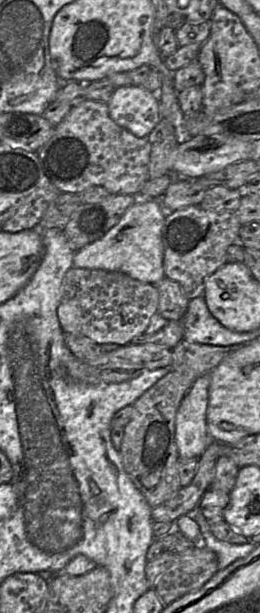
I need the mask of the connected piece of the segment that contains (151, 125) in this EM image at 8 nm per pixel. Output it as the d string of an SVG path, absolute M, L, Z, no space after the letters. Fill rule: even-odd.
M141 85L115 88L107 104L112 120L137 137L147 137L159 123L158 95Z

